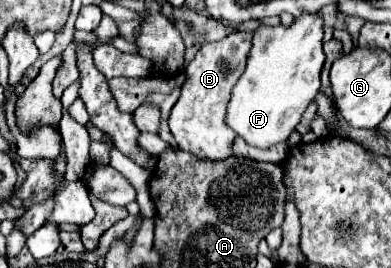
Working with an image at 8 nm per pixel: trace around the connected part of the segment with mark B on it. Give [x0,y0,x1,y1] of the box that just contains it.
[169,31,251,159]

